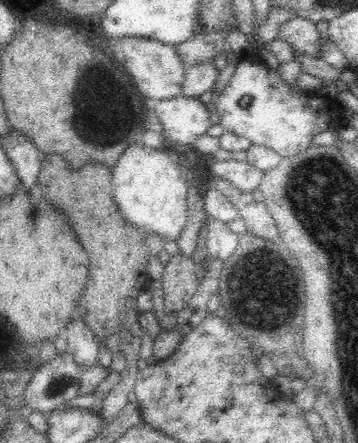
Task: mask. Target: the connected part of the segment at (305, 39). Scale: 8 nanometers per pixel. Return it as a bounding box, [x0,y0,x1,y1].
[276,16,322,57]

